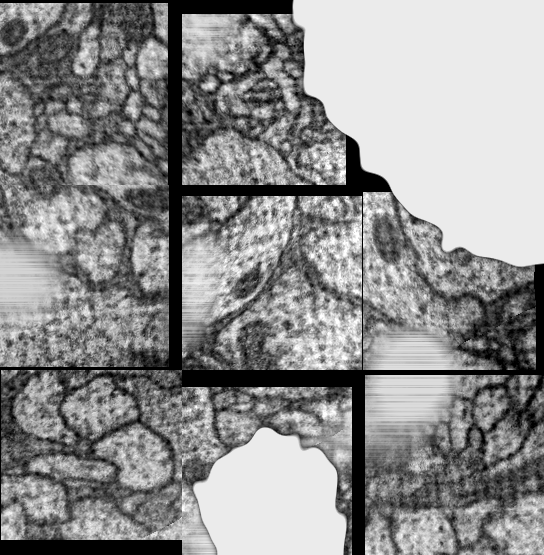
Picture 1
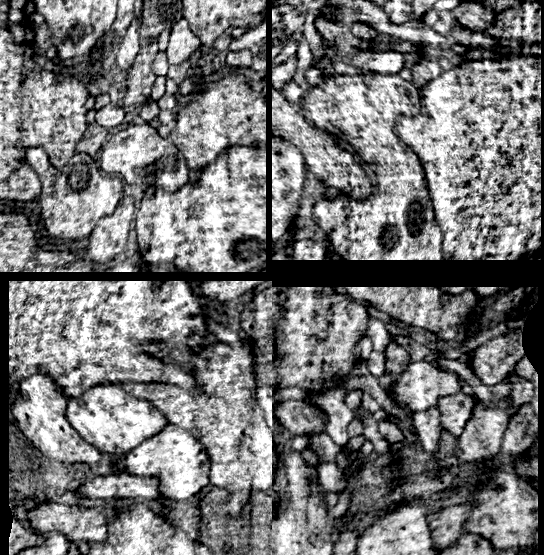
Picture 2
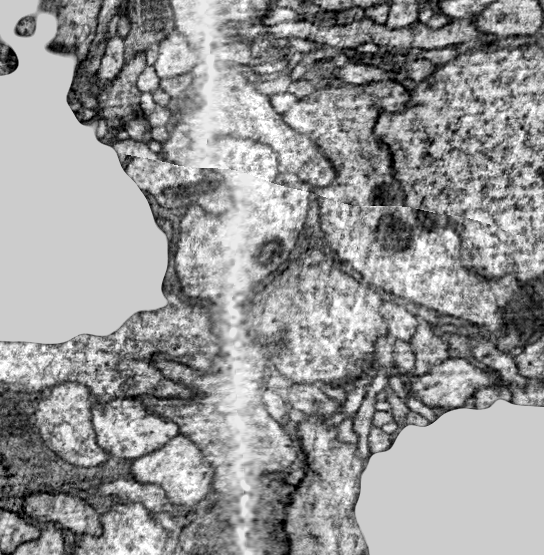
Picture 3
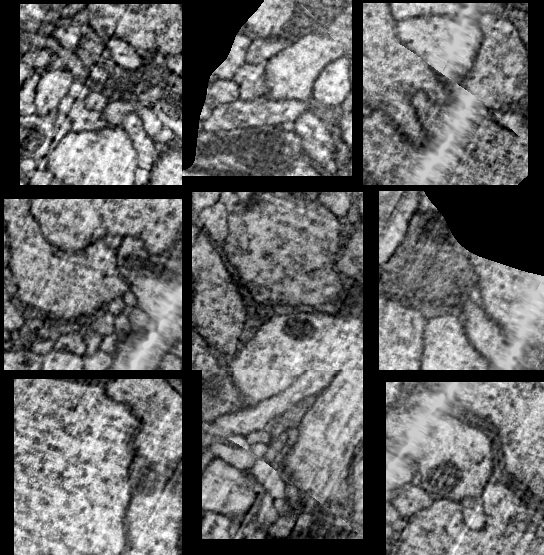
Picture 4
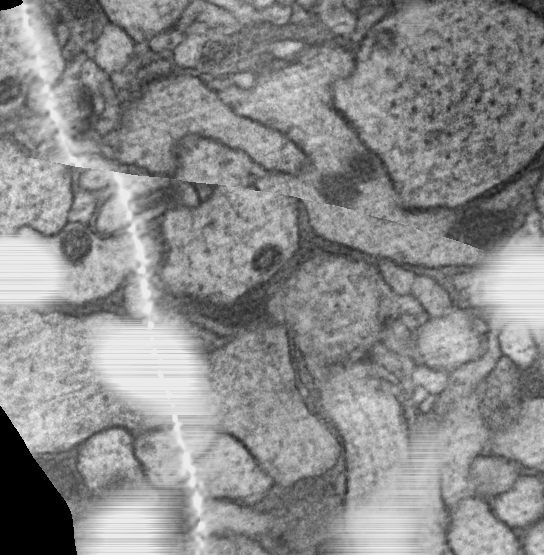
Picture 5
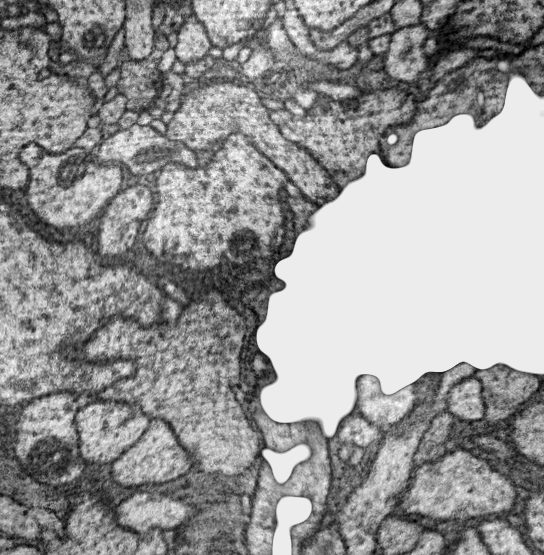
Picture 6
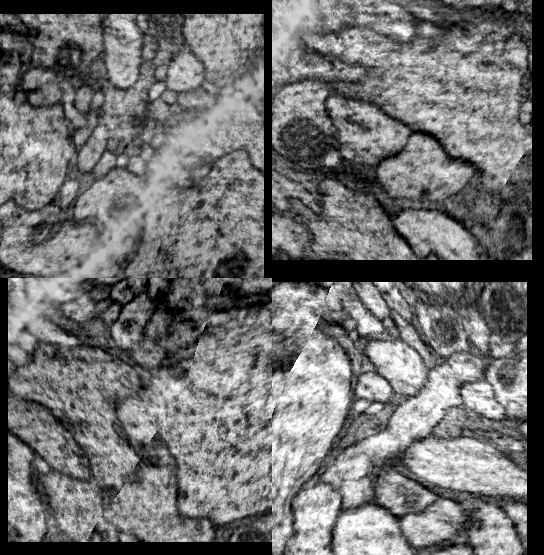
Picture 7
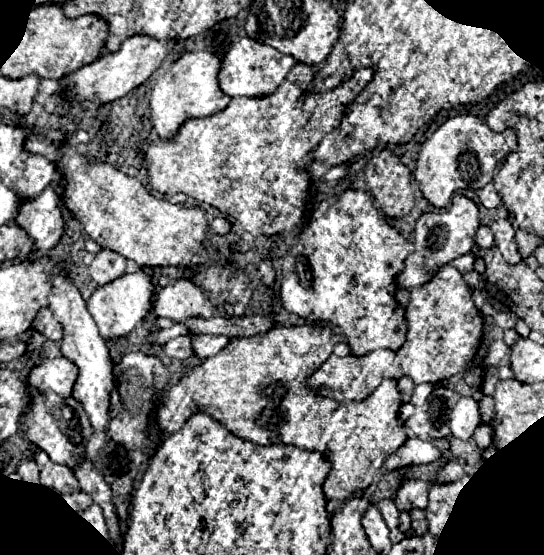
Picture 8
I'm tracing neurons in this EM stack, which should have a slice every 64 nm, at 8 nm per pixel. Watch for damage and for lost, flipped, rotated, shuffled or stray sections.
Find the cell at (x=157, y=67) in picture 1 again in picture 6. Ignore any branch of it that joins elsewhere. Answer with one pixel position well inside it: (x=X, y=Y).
(x=193, y=41)

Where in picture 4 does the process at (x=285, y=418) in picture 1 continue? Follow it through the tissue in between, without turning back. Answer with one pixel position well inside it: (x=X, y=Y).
(x=337, y=198)

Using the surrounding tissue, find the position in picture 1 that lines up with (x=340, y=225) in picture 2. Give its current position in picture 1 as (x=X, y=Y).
(x=316, y=247)

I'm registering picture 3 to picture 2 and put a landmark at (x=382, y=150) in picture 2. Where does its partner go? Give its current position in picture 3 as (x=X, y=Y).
(x=356, y=146)

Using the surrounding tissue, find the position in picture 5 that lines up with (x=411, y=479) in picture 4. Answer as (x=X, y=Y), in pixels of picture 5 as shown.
(x=98, y=222)

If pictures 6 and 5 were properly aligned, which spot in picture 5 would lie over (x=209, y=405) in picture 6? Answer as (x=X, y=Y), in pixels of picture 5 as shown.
(x=273, y=415)

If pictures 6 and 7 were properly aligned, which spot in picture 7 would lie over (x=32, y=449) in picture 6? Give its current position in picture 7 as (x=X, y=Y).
(x=286, y=129)

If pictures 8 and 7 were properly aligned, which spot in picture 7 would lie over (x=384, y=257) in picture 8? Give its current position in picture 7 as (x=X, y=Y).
(x=176, y=203)

